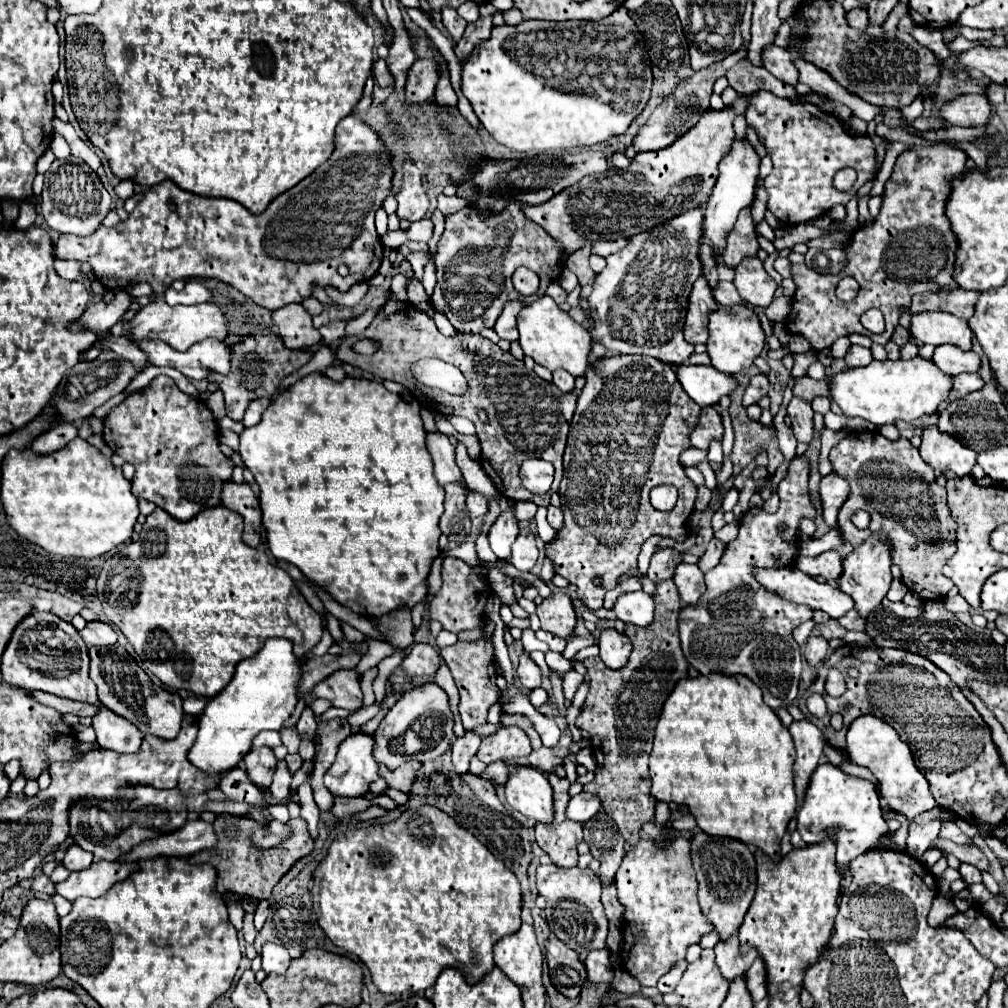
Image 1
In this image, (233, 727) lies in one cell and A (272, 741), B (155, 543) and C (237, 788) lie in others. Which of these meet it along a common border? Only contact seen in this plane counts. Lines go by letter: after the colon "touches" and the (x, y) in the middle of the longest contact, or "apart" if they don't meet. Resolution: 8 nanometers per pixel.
A: touches (260, 731)
B: touches (254, 656)
C: touches (231, 769)

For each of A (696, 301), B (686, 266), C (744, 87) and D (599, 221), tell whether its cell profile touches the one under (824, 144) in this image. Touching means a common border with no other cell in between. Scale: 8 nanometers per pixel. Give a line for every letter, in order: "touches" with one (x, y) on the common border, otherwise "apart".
A: apart
B: apart
C: touches (771, 92)
D: touches (745, 105)

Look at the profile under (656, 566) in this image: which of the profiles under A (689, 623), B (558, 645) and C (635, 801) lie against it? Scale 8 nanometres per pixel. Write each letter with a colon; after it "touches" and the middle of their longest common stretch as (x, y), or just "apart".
A: apart
B: apart
C: touches (663, 580)

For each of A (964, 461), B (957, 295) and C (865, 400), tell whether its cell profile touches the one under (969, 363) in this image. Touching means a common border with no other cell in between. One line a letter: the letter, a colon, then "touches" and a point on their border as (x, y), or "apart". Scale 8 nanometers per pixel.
A: apart
B: apart
C: touches (940, 368)

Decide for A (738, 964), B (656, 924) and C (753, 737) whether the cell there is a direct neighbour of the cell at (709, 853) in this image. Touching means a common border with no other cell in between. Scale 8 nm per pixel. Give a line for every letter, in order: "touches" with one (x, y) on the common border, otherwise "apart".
A: touches (728, 938)
B: touches (697, 888)
C: touches (724, 838)

